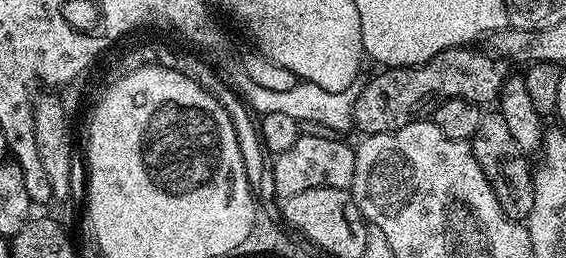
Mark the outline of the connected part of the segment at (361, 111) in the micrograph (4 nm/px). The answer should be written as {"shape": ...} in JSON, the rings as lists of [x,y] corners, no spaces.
{"shape":[[[457,46],[433,56],[426,65],[382,70],[356,96],[354,126],[366,136],[387,134],[414,121],[430,118],[439,104],[447,99],[459,97],[480,105],[487,105],[492,100],[494,102],[509,76],[509,65],[504,58],[485,53],[477,50],[477,47]]]}

